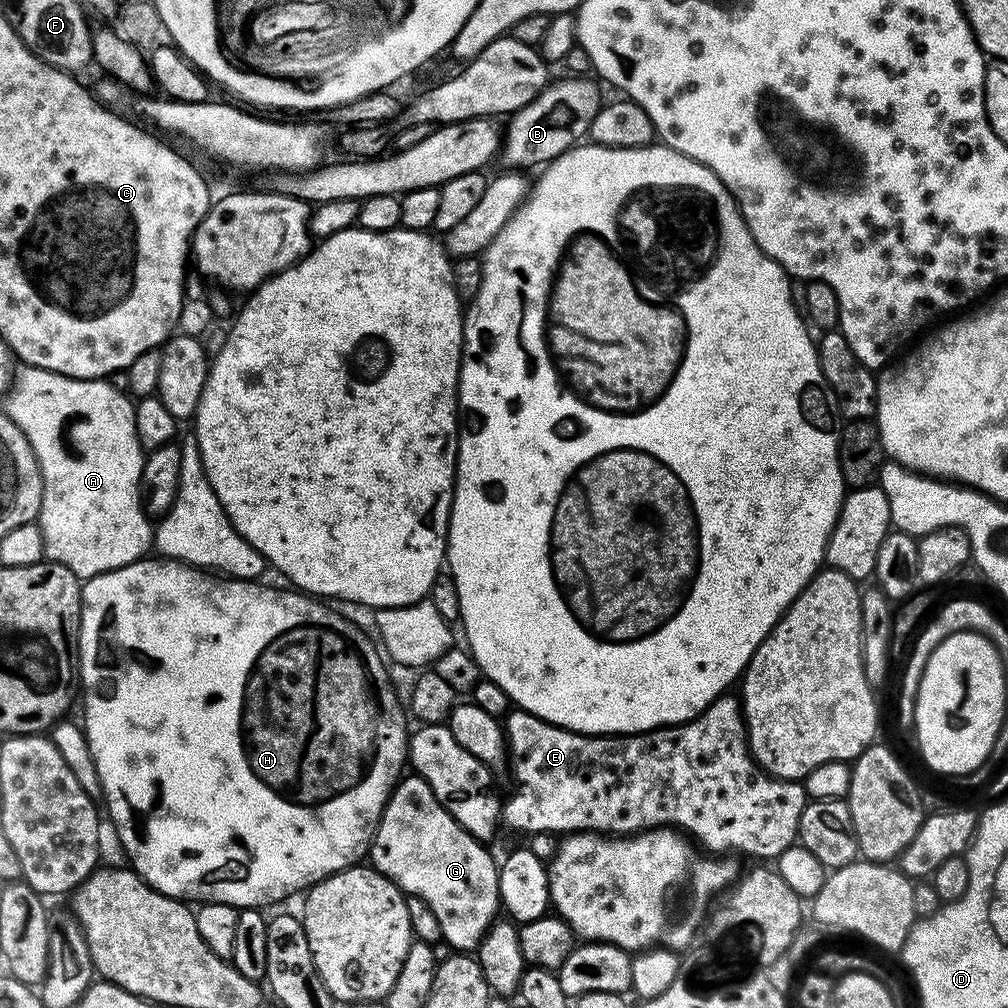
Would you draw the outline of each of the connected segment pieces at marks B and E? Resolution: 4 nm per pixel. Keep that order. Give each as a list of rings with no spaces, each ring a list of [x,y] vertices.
[[[592,78],[567,79],[549,83],[531,102],[507,117],[508,129],[505,127],[502,132],[502,157],[509,169],[547,166],[587,137],[590,122],[594,122],[594,114],[598,114],[602,103],[601,85]]]
[[[725,694],[711,704],[710,707],[705,708],[693,720],[687,720],[684,724],[678,724],[675,726],[665,726],[663,728],[653,728],[650,732],[641,732],[639,734],[585,734],[582,732],[570,732],[566,728],[557,728],[554,724],[548,724],[545,720],[539,720],[537,716],[531,716],[530,713],[523,710],[512,710],[507,713],[506,719],[502,724],[502,732],[506,737],[506,744],[508,740],[508,752],[512,755],[512,793],[509,794],[508,800],[503,801],[502,804],[502,824],[506,829],[513,828],[516,832],[560,832],[559,834],[571,834],[574,832],[595,832],[597,834],[635,834],[637,832],[647,832],[650,828],[663,828],[665,826],[671,826],[676,830],[683,830],[701,849],[707,850],[712,854],[728,854],[724,852],[745,852],[748,856],[769,856],[769,858],[775,858],[782,854],[782,850],[792,847],[797,843],[800,834],[800,819],[802,818],[802,810],[809,802],[808,791],[805,790],[803,783],[799,780],[781,780],[778,776],[770,776],[759,764],[756,763],[746,739],[746,729],[742,719],[742,708],[736,700],[732,697],[732,694]]]

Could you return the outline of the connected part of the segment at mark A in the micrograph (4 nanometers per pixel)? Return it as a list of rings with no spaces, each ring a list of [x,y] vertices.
[[[24,366],[21,369],[21,372],[19,369],[15,373],[14,379],[3,397],[5,400],[2,408],[3,411],[7,412],[9,418],[16,423],[18,430],[22,430],[22,434],[28,443],[27,451],[32,452],[37,466],[40,467],[40,484],[44,489],[40,492],[40,520],[38,519],[38,527],[44,539],[44,556],[51,563],[66,566],[73,574],[80,577],[81,581],[86,581],[92,576],[132,564],[135,560],[145,559],[154,544],[154,528],[151,523],[148,525],[147,518],[149,519],[149,517],[142,507],[142,477],[144,475],[145,453],[142,451],[139,439],[136,436],[133,401],[121,389],[116,388],[104,378],[99,380],[75,380],[69,376],[63,376],[57,372],[42,370],[41,368]]]

